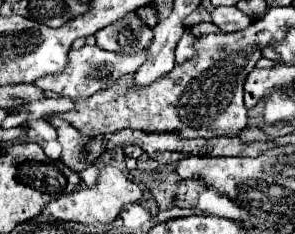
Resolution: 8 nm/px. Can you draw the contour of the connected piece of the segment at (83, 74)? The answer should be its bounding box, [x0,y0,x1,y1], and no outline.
[33,45,147,99]

